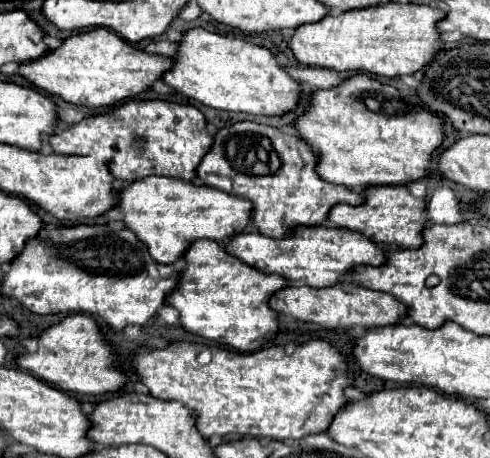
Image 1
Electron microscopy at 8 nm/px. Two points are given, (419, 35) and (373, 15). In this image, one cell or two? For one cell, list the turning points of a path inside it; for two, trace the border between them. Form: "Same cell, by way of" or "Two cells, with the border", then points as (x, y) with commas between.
Same cell, by way of (397, 15)

